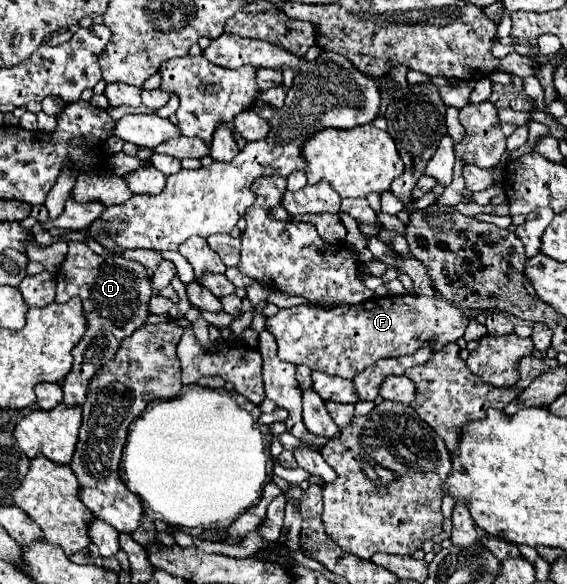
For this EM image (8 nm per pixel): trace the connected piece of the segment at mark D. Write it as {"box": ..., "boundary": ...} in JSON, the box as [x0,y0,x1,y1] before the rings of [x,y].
{"box":[57,242,153,404],"boundary":[[[69,242],[69,252],[61,264],[63,276],[57,276],[57,302],[65,302],[73,296],[83,300],[87,332],[81,342],[73,348],[73,368],[63,384],[63,402],[65,404],[83,404],[85,390],[89,380],[97,370],[103,368],[109,360],[113,360],[121,340],[129,338],[139,326],[149,318],[149,298],[153,296],[153,288],[149,286],[147,268],[139,262],[117,258],[97,256],[85,242]]]}

